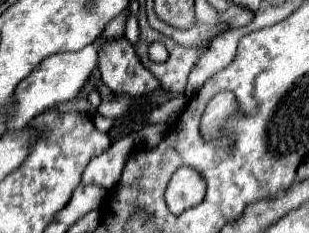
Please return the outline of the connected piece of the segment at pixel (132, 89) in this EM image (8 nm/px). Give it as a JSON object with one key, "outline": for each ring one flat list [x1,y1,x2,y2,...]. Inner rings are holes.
{"outline":[[125,37,105,43,99,55,99,71,103,83,115,95,131,95,139,99,151,95,159,87,159,81,143,67,133,45]]}

